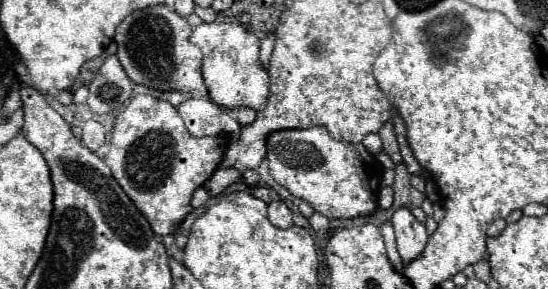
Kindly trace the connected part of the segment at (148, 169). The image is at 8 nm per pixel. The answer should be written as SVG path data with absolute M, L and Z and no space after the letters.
M133 82L129 103L115 113L93 113L87 100L78 104L72 101L70 105L77 107L77 119L83 117L81 137L77 139L83 143L83 125L89 119L103 125L105 143L93 153L111 167L113 177L131 197L135 207L145 215L151 229L157 235L169 235L187 217L193 191L201 187L221 163L221 157L227 149L227 139L189 135L177 113L180 100L186 100L187 94L168 92L168 101L162 98L162 93Z

